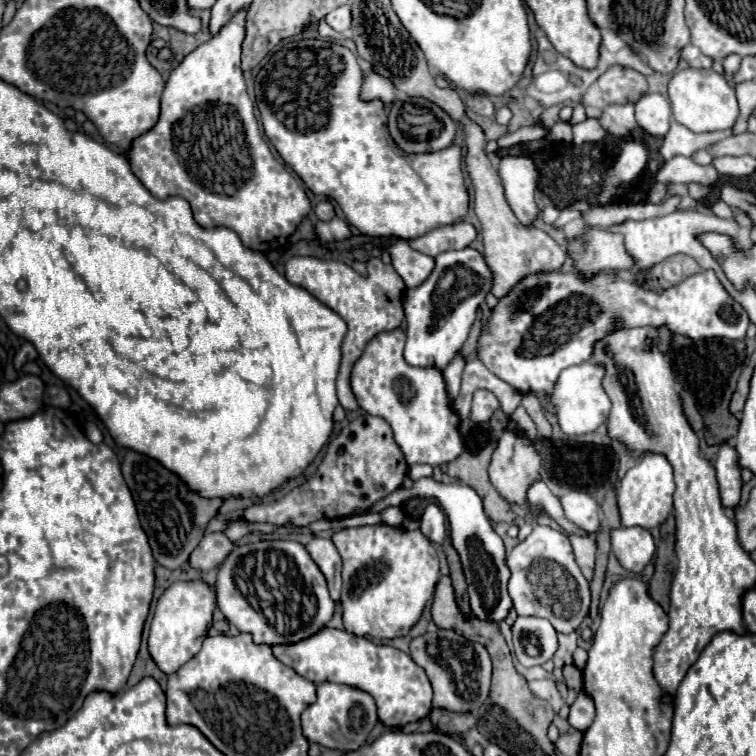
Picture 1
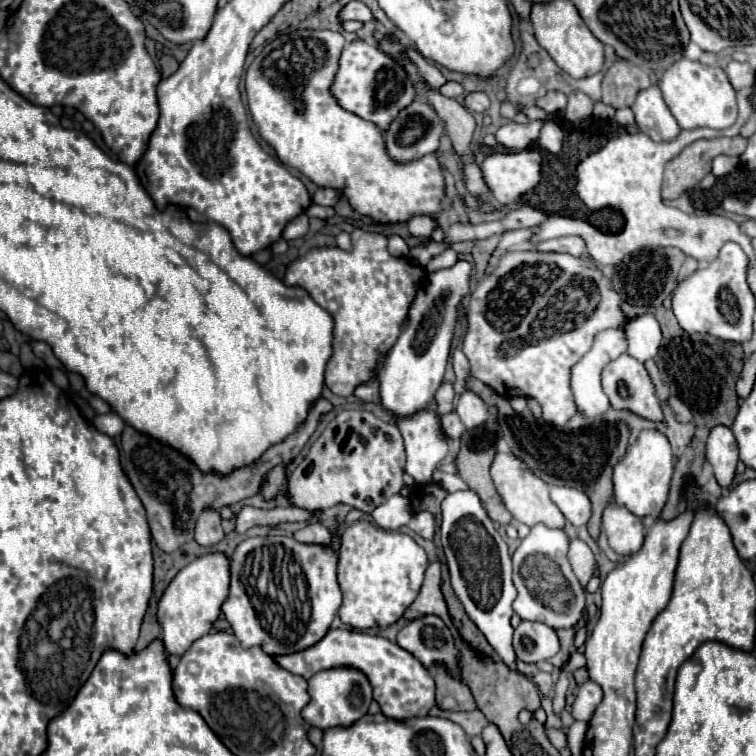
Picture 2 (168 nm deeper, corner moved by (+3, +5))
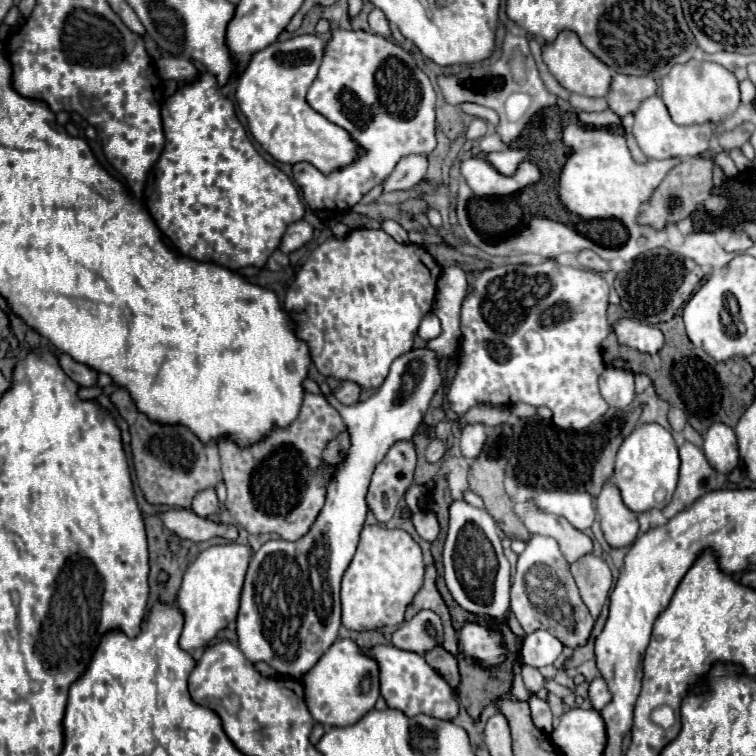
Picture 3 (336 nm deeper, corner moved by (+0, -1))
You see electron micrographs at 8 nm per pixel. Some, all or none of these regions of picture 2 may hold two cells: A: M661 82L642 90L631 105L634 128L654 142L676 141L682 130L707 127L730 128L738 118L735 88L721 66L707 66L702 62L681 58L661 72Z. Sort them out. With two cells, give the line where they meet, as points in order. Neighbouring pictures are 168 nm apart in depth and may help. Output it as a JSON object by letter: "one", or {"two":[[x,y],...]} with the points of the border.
{"A":{"two":[[656,83],[668,110],[682,129]]}}

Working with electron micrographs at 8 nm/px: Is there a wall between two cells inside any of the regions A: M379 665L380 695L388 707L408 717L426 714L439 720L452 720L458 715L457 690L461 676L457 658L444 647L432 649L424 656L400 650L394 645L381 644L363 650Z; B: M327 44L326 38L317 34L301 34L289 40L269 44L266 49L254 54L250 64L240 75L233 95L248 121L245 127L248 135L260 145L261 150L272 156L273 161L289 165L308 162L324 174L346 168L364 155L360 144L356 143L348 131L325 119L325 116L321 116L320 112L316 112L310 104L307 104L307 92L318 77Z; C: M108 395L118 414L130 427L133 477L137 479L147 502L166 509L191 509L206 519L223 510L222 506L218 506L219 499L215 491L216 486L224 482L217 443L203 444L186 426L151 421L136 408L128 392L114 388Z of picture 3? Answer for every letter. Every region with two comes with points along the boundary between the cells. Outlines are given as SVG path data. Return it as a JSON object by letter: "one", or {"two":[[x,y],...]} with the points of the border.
{"A":{"two":[[423,656],[423,659],[456,691]]},"B":"one","C":{"two":[[214,489],[204,488],[199,491],[191,501],[191,508]]}}

